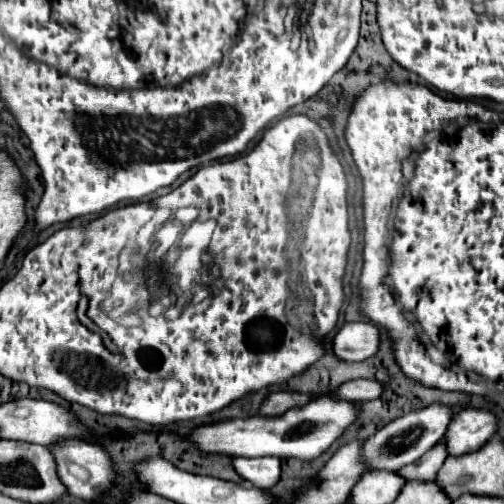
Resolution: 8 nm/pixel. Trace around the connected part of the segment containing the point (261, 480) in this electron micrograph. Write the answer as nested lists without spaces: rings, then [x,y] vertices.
[[[233,457],[231,463],[245,481],[253,483],[259,489],[273,487],[281,477],[281,461],[277,457]]]

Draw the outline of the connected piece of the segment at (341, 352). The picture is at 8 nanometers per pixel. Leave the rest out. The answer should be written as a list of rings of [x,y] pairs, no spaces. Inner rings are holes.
[[[357,321],[345,323],[333,337],[333,353],[343,361],[365,361],[377,353],[379,331],[375,325]]]

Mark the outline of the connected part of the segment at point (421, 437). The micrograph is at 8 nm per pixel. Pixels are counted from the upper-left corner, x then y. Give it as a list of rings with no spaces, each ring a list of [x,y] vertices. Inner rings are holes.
[[[431,405],[425,409],[417,409],[413,413],[407,413],[399,419],[389,421],[389,425],[377,429],[371,437],[365,439],[365,465],[369,465],[369,471],[397,471],[413,461],[417,461],[423,453],[427,453],[445,433],[449,421],[451,421],[451,407],[447,405]]]

